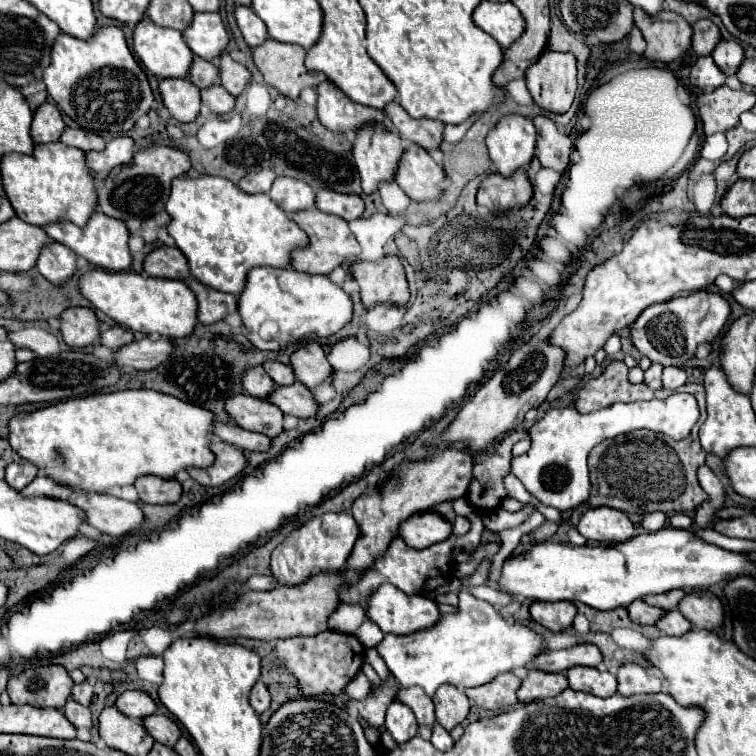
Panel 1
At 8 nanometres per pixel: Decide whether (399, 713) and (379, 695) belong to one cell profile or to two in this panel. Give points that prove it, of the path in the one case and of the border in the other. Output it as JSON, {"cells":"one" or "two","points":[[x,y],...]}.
{"cells":"two","points":[[385,725],[386,710],[388,709],[388,706],[390,706],[390,704],[393,701],[395,701]]}

